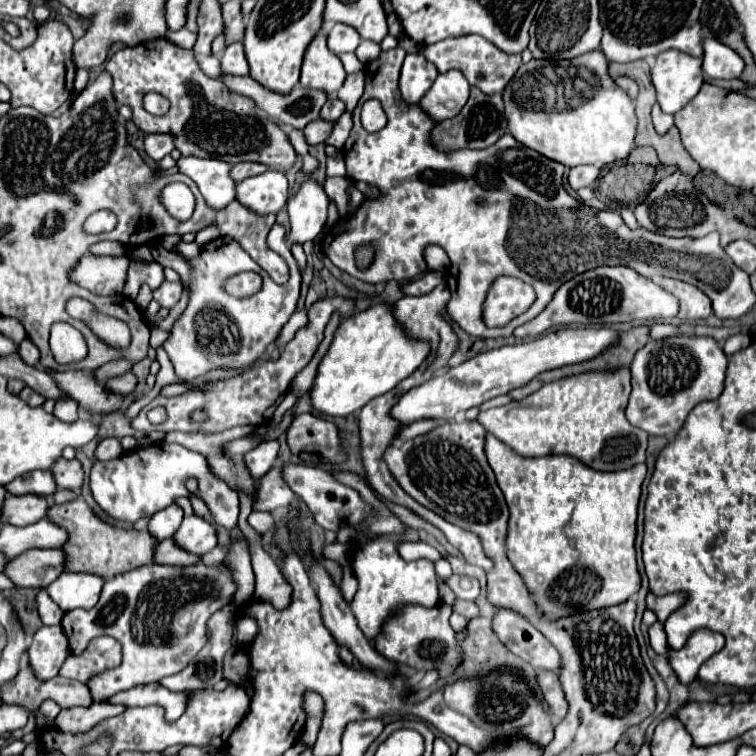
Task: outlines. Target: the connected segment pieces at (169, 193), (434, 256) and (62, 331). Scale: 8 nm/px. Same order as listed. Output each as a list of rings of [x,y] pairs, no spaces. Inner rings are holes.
[[[169,183],[159,193],[159,201],[175,219],[187,219],[193,213],[193,193],[185,183]]]
[[[427,245],[425,263],[429,271],[445,271],[449,267],[449,257],[439,245]]]
[[[67,323],[51,327],[51,351],[59,363],[75,363],[87,355],[88,347],[83,335]]]

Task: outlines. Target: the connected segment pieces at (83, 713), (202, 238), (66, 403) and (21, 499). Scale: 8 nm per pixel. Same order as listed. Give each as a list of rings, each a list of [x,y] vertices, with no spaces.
[[[91,703],[89,707],[69,707],[61,709],[61,713],[55,717],[55,727],[59,731],[71,731],[81,733],[91,729],[95,723],[99,723],[105,717],[119,715],[125,705],[112,705],[109,703]]]
[[[206,227],[196,234],[195,242],[200,246],[204,246],[218,237],[220,237],[220,233],[217,227]]]
[[[61,397],[61,401],[55,403],[55,409],[53,409],[53,415],[61,421],[77,421],[79,415],[77,415],[77,401],[71,399],[71,397]]]
[[[9,495],[1,509],[3,523],[11,525],[31,525],[47,517],[49,501],[39,495]]]

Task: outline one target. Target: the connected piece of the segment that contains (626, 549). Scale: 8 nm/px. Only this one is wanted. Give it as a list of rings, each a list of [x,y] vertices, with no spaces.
[[[491,433],[485,435],[485,455],[511,513],[507,557],[527,583],[537,607],[547,613],[547,617],[559,619],[579,611],[619,605],[639,591],[641,575],[637,571],[633,543],[641,485],[647,475],[645,463],[625,471],[603,473],[587,467],[571,455],[521,457]]]

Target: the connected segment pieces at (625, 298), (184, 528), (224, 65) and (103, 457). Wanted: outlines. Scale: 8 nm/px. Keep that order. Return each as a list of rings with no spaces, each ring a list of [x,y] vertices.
[[[623,265],[617,267],[597,267],[571,281],[563,283],[555,291],[551,303],[531,321],[513,331],[515,337],[535,337],[555,325],[601,325],[601,323],[623,323],[633,319],[667,319],[677,315],[677,299],[655,285],[651,279],[639,275]]]
[[[199,515],[185,517],[179,531],[173,535],[173,539],[177,541],[177,545],[181,545],[183,549],[197,553],[197,555],[209,553],[219,543],[217,527]]]
[[[231,43],[221,59],[221,69],[227,75],[241,75],[247,77],[249,75],[249,65],[247,65],[247,57],[243,53],[243,45],[241,43]]]
[[[103,439],[103,441],[99,443],[97,451],[95,451],[95,457],[97,457],[99,461],[109,461],[109,459],[113,459],[113,457],[119,457],[121,451],[123,451],[123,449],[121,449],[119,439]]]

